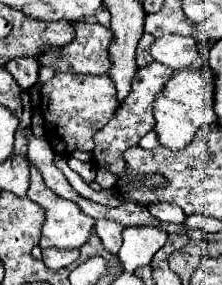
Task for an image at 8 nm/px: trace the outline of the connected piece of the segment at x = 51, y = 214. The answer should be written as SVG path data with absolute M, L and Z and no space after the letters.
M29 162L29 168L31 168L31 186L27 190L27 196L29 196L29 200L37 202L45 210L45 224L41 228L39 246L41 248L51 248L51 246L55 246L55 248L81 248L89 240L93 226L95 226L95 220L89 218L87 214L83 214L75 202L65 200L65 198L57 196L53 190L49 190L45 186L45 180L43 180L39 168L35 168L31 162Z

